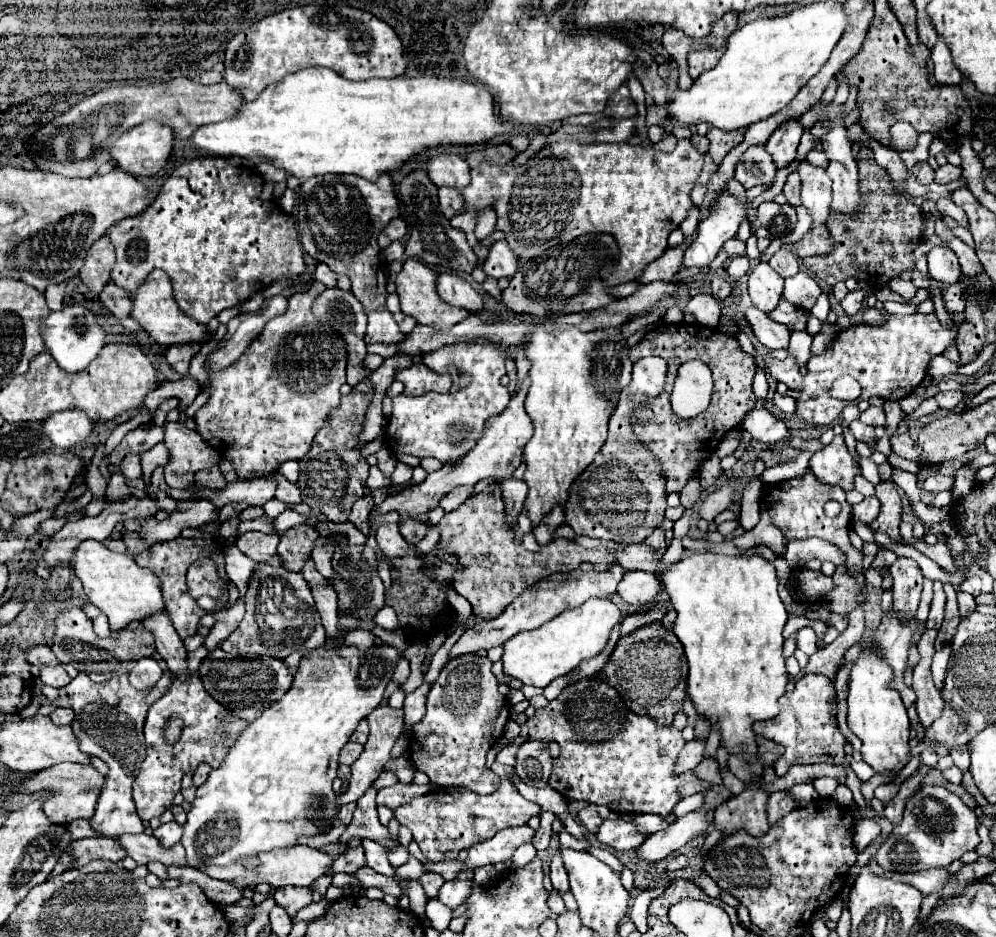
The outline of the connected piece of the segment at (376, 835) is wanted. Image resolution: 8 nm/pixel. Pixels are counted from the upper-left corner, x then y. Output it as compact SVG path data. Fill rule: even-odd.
M371 784L365 790L365 794L357 800L357 810L353 813L353 820L351 820L351 835L357 835L354 838L371 838L379 844L391 846L389 832L385 826L379 824L379 818L377 818L375 796L377 796L377 790Z

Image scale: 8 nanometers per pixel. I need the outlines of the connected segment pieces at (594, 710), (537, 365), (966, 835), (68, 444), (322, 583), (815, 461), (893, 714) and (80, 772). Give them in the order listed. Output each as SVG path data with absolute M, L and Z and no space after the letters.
M599 676L581 678L565 686L555 700L527 718L527 728L529 736L543 736L559 744L559 756L553 762L549 784L569 800L595 802L617 814L659 814L667 818L681 798L677 788L683 782L703 782L693 770L683 774L675 772L679 752L685 746L681 732L675 726L661 726L649 716L627 710L621 694Z
M543 326L537 328L527 344L525 356L531 362L527 378L531 386L527 390L525 410L533 422L533 436L529 444L525 444L523 458L527 464L523 480L529 486L529 494L525 506L529 510L529 518L533 526L537 526L555 504L563 504L567 500L571 482L593 462L595 454L607 440L607 422L617 406L621 390L631 382L631 360L629 360L629 346L623 338L621 328L603 328L593 332L581 332L577 326L565 326L559 330L547 332Z
M921 786L911 798L907 798L907 806L903 812L901 824L893 828L889 838L881 844L881 848L875 854L875 862L889 872L919 872L919 870L931 870L931 868L941 868L949 866L953 860L959 860L967 850L975 850L979 844L977 836L977 816L975 812L963 804L963 800L949 792L943 786Z
M65 410L65 412L55 412L49 418L41 420L43 432L47 438L51 438L55 448L69 450L75 444L85 442L85 438L93 430L93 422L83 414L81 410Z
M307 556L305 566L301 568L301 574L303 574L303 578L307 580L307 584L309 584L311 592L313 592L315 606L319 610L319 616L323 620L327 636L329 638L337 638L341 632L337 628L337 594L335 594L335 588L331 588L329 580L323 578L317 572L315 562L313 562L311 556Z
M835 436L831 444L823 446L811 456L811 472L823 484L841 486L845 492L853 490L853 478L859 474L859 464L847 452L843 436Z
M867 628L861 640L861 654L855 660L851 674L849 674L849 714L847 724L849 730L863 742L861 754L863 760L875 770L885 772L893 770L899 774L899 770L909 762L909 718L907 710L901 702L901 696L895 688L889 686L893 680L893 668L887 662L887 658L879 652L879 646L873 638L875 628Z
M63 762L57 766L51 766L43 772L33 774L31 778L27 778L21 786L19 792L41 792L41 790L51 790L53 798L49 802L45 802L43 810L47 812L47 818L53 824L59 822L71 822L75 818L85 818L89 820L95 814L95 804L97 798L101 794L105 786L105 776L99 774L91 764L71 764L71 762Z

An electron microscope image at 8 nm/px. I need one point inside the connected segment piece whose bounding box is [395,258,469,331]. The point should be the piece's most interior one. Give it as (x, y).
(417, 282)

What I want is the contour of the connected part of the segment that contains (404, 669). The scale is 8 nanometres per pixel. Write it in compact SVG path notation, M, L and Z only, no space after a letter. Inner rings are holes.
M401 656L401 658L399 658L399 662L397 662L397 666L395 666L393 680L395 680L395 682L399 682L399 684L403 684L403 682L407 680L407 676L409 676L409 660Z

